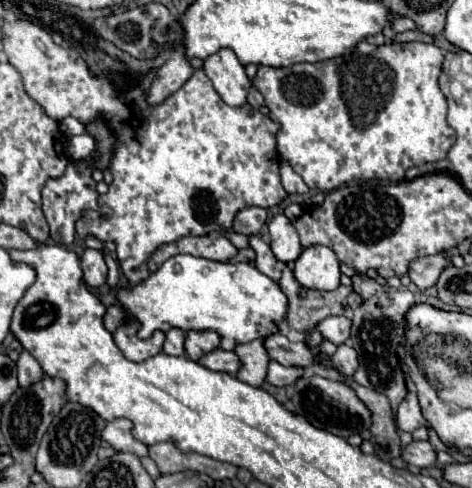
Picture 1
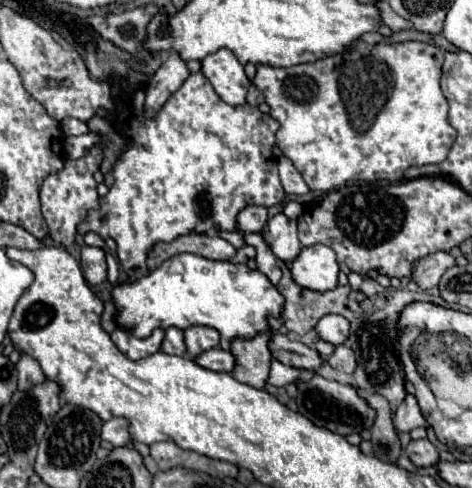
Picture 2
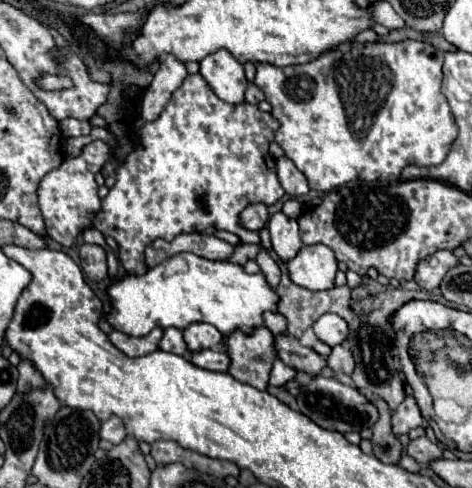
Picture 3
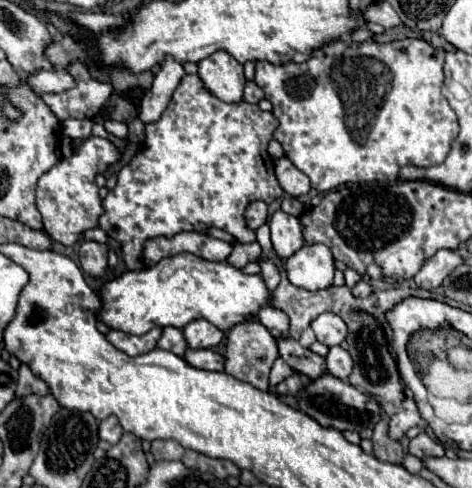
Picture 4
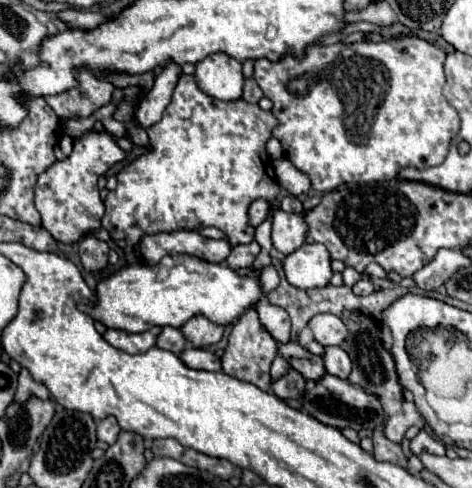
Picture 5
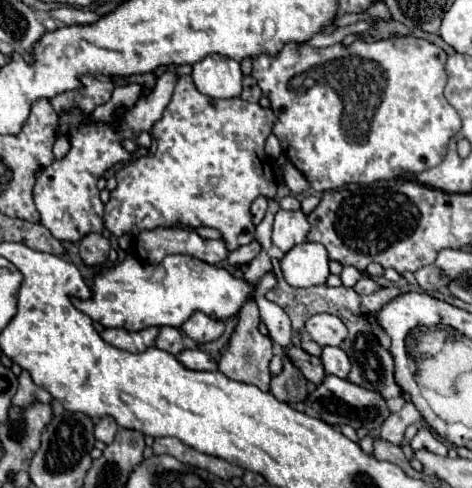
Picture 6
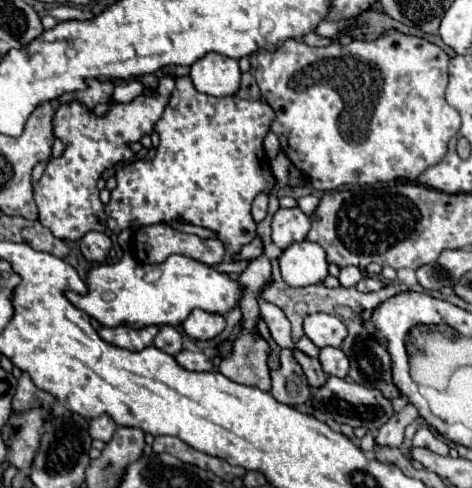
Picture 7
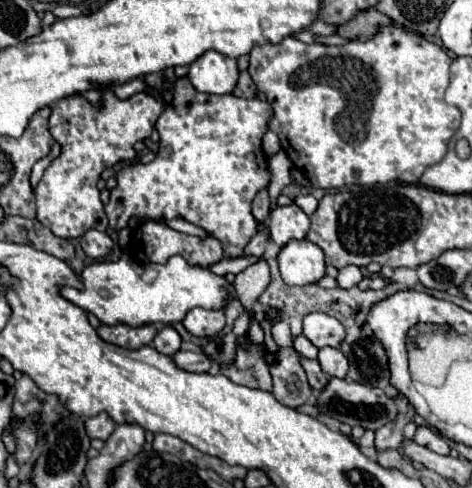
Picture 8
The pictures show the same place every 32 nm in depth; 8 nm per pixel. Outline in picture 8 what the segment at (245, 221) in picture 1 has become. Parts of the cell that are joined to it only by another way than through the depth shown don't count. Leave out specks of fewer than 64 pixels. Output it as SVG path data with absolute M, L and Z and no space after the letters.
M260 190L252 202L252 214L258 222L264 222L270 214L270 198L268 198L268 190Z

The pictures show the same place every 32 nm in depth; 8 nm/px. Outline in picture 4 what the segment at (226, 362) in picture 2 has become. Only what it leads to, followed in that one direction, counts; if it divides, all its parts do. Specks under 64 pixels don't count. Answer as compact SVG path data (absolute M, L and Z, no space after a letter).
M188 350L184 358L188 364L192 364L196 368L218 370L218 372L224 370L224 362L226 362L226 358L222 354L218 354L216 350Z

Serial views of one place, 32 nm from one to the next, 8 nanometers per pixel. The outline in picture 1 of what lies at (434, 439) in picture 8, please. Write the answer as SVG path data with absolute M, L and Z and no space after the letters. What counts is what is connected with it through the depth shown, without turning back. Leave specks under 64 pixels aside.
M414 440L402 450L402 460L416 468L428 468L428 466L436 464L436 452L430 446L430 442Z

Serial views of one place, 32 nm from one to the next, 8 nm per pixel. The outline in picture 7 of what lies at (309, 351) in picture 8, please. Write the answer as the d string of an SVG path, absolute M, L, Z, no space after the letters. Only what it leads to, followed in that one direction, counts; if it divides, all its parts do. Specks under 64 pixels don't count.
M304 336L304 338L300 338L300 342L296 344L296 348L298 348L298 350L302 350L304 354L308 354L308 356L314 356L314 358L320 354L320 348L318 348L310 338L306 338L306 336Z

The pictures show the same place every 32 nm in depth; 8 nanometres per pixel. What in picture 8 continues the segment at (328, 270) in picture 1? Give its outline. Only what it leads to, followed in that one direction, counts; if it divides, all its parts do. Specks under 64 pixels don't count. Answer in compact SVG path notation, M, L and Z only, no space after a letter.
M310 240L288 242L278 256L278 264L284 282L290 286L316 284L326 276L324 252Z

